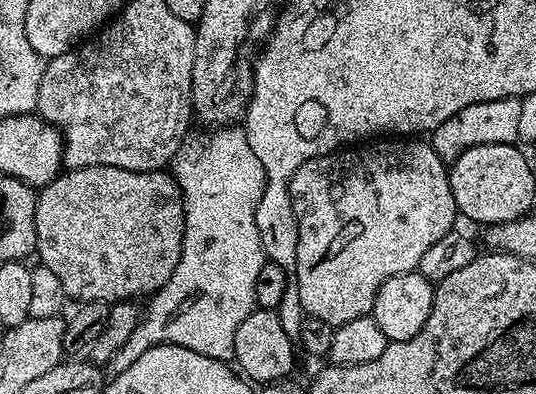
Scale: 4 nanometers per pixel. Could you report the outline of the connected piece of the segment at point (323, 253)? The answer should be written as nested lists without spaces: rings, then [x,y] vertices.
[[[394,140],[391,141],[394,143],[389,146],[386,142],[389,141],[375,141],[370,144],[375,144],[375,146],[370,146],[367,150],[343,148],[333,154],[322,154],[319,158],[308,160],[308,164],[300,164],[300,168],[296,168],[296,172],[290,178],[290,206],[296,212],[298,221],[292,259],[292,265],[294,265],[294,270],[292,266],[292,278],[293,281],[294,278],[298,281],[298,302],[306,309],[305,313],[309,317],[324,320],[332,327],[348,324],[348,320],[367,317],[373,311],[376,292],[380,284],[384,284],[384,280],[392,276],[400,276],[404,272],[415,269],[420,256],[424,256],[424,252],[428,252],[428,248],[432,248],[432,244],[436,244],[440,236],[455,229],[454,218],[459,217],[458,205],[452,196],[447,163],[434,151],[431,143],[426,140]]]

